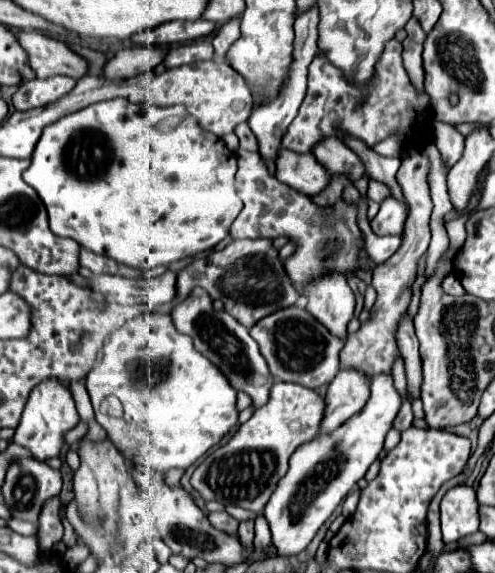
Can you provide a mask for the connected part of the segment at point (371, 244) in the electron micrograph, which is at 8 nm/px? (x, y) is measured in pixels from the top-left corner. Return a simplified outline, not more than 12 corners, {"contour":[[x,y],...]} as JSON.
{"contour":[[359,202],[359,226],[365,250],[377,264],[391,258],[401,246],[401,236],[377,236]]}

